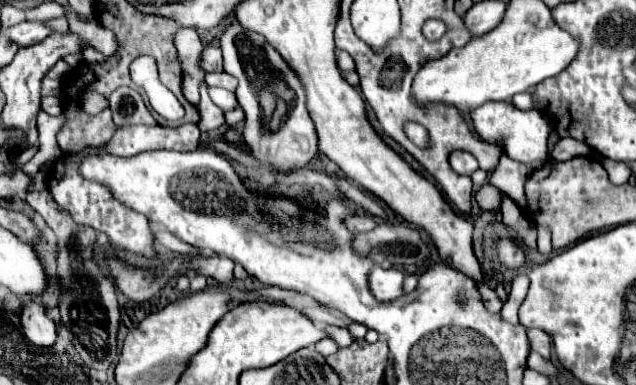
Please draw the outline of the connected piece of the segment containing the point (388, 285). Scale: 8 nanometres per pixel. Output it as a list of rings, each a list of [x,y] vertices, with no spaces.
[[[375,265],[371,269],[369,275],[369,283],[371,283],[371,293],[379,299],[379,301],[393,301],[405,295],[403,291],[403,273],[397,269],[381,269],[379,265]]]

